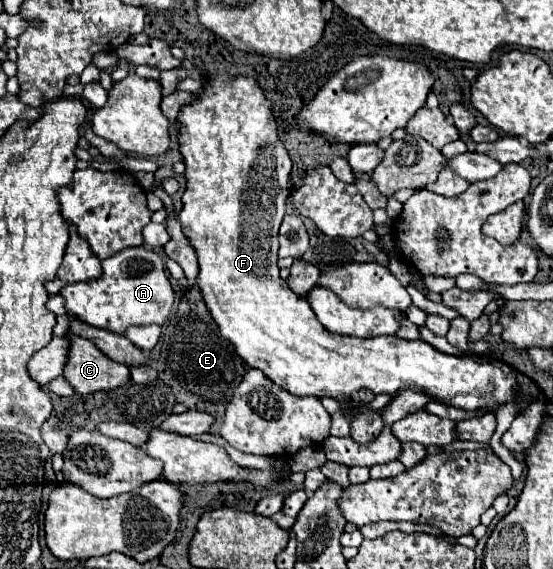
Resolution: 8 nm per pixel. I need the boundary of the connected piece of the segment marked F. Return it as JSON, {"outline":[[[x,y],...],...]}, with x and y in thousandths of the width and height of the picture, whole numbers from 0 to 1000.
{"outline":[[[410,127],[400,130],[385,130],[378,134],[371,155],[356,165],[356,172],[345,183],[335,183],[320,204],[320,232],[324,232],[324,267],[331,274],[331,285],[338,292],[335,313],[338,313],[338,330],[331,341],[331,369],[324,373],[320,387],[327,394],[327,404],[335,411],[335,418],[342,422],[342,429],[349,432],[356,453],[360,453],[360,485],[356,485],[356,499],[360,510],[367,517],[367,527],[385,555],[385,562],[396,573],[396,583],[425,608],[425,619],[432,622],[432,629],[450,640],[454,647],[472,650],[483,664],[490,664],[497,675],[505,675],[508,682],[515,682],[519,689],[533,692],[533,696],[570,696],[570,699],[609,699],[617,707],[627,707],[635,699],[635,692],[642,692],[653,682],[667,682],[678,692],[718,692],[722,685],[761,685],[769,692],[776,692],[783,703],[797,703],[812,714],[826,714],[834,721],[873,721],[873,717],[892,717],[899,721],[902,714],[917,710],[928,696],[924,682],[935,668],[931,657],[913,657],[906,647],[892,643],[888,636],[863,636],[852,626],[812,626],[801,622],[794,615],[787,615],[779,605],[765,601],[765,598],[725,598],[718,591],[682,591],[682,594],[642,594],[642,591],[617,591],[617,587],[602,587],[595,580],[588,580],[580,573],[580,566],[573,562],[570,548],[562,545],[559,531],[544,520],[537,520],[530,510],[523,510],[519,496],[508,492],[505,485],[505,471],[501,471],[501,457],[505,457],[505,429],[501,429],[501,408],[508,397],[508,387],[515,380],[515,362],[523,351],[523,306],[526,306],[526,278],[523,267],[515,264],[512,250],[501,239],[501,214],[490,193],[490,179],[479,172],[479,162],[468,155],[465,144],[458,144],[454,134],[418,134]]]}

